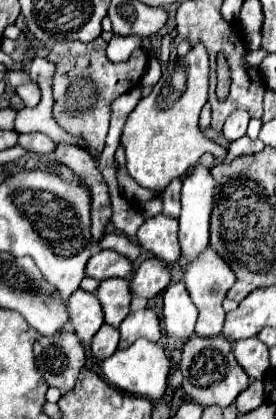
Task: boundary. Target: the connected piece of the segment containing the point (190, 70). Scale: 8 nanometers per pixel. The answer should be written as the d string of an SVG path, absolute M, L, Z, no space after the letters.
M202 44L188 50L186 56L170 60L160 82L152 92L138 102L130 112L124 132L122 146L126 150L128 174L142 186L154 192L164 188L174 178L182 178L198 162L204 152L210 152L218 159L226 158L227 149L210 142L198 128L200 110L208 100L208 52Z

